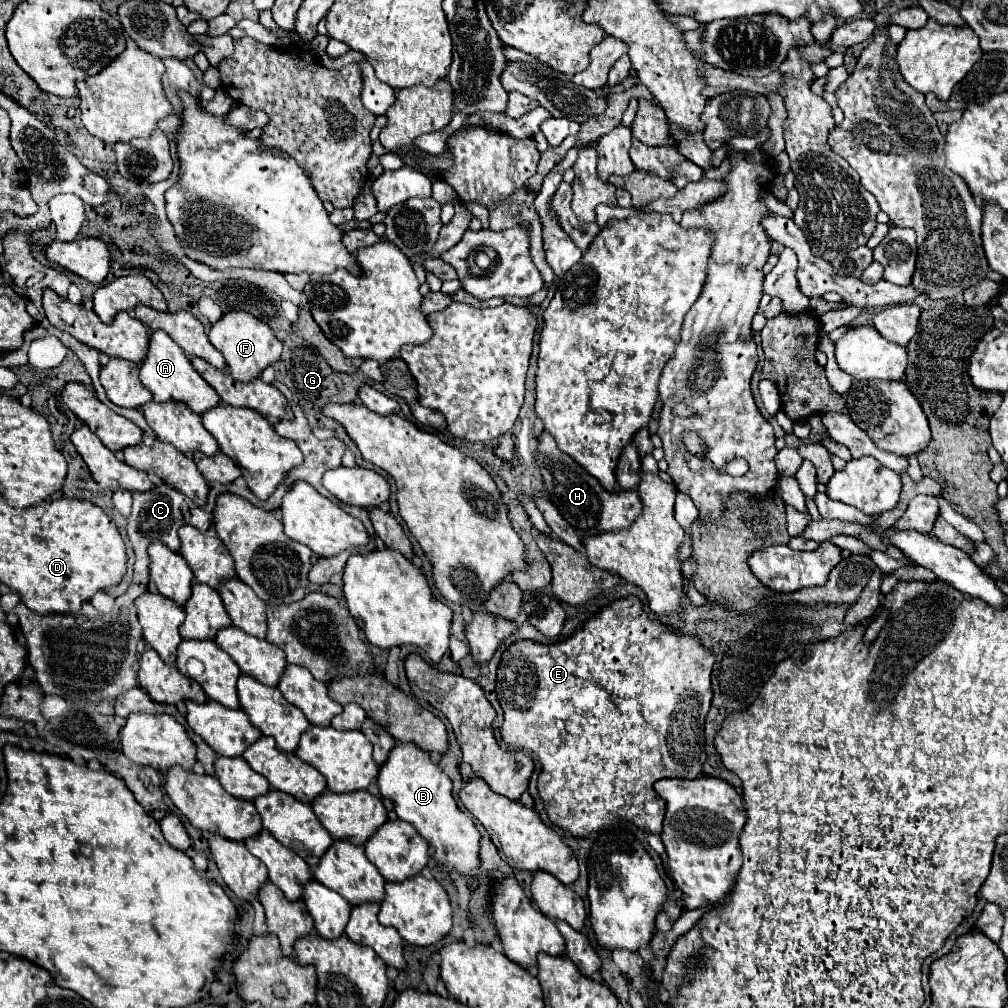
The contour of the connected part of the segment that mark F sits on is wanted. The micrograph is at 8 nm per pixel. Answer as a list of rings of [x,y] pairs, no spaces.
[[[243,310],[223,314],[221,320],[217,320],[211,326],[209,342],[225,356],[229,374],[241,382],[249,382],[249,380],[257,378],[267,366],[271,366],[273,362],[279,360],[281,350],[283,350],[283,344],[275,336],[275,332],[267,324],[263,324],[261,320],[257,320],[255,316],[251,316],[249,312],[243,312]]]

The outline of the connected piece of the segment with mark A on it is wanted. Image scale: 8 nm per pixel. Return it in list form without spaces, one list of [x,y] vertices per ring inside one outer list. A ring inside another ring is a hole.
[[[155,330],[149,336],[149,350],[145,360],[141,362],[141,382],[151,390],[157,402],[167,402],[167,400],[185,402],[197,414],[203,414],[207,408],[213,408],[219,402],[217,392],[195,372],[185,352],[163,330]]]

